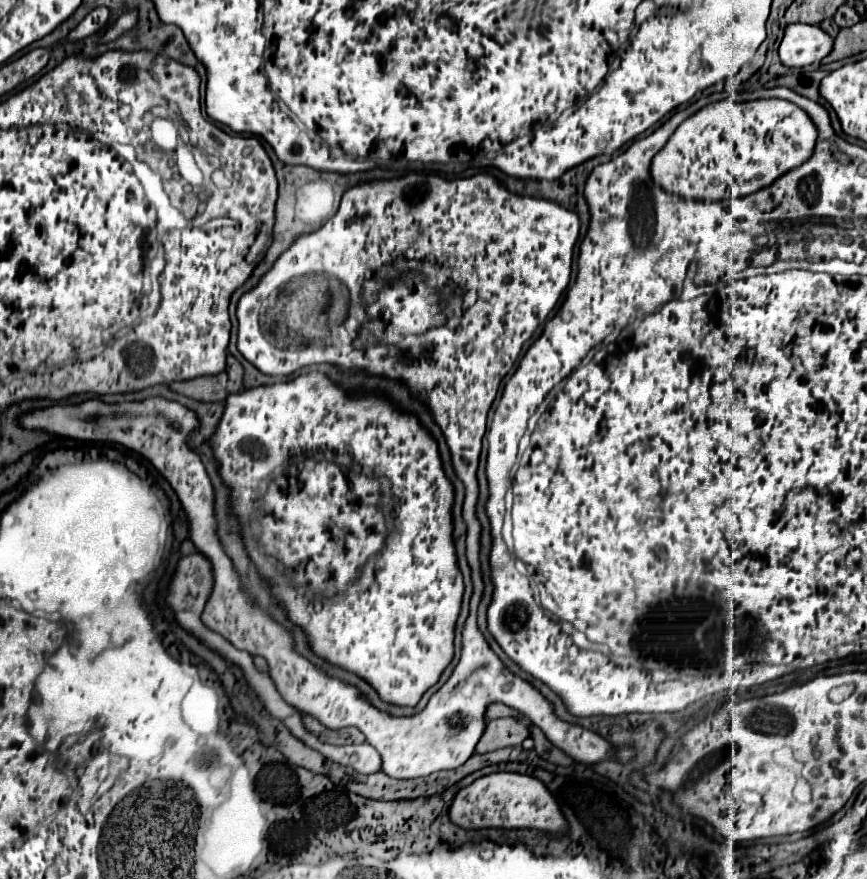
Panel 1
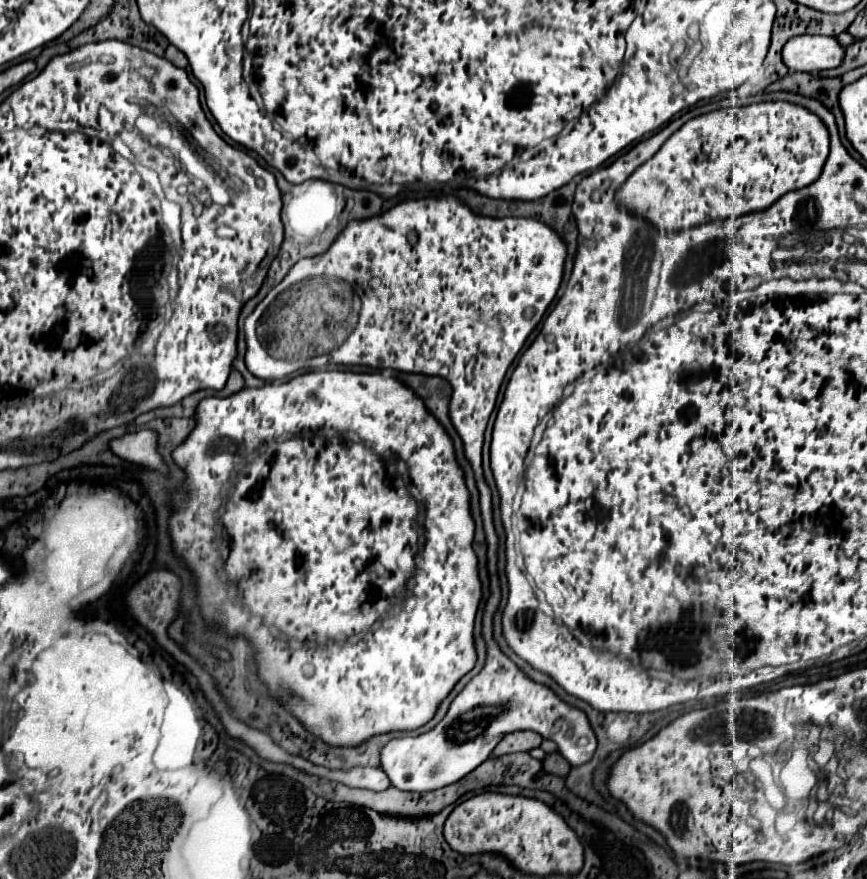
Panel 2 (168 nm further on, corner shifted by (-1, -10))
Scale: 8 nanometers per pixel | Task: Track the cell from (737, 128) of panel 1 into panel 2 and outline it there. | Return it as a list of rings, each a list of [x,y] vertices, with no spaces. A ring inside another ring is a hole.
[[[773,101],[747,107],[727,107],[687,121],[659,153],[643,163],[619,189],[617,199],[629,211],[643,215],[659,229],[687,229],[713,219],[739,217],[743,213],[767,209],[781,195],[811,185],[829,155],[829,131],[823,121],[805,107]]]

